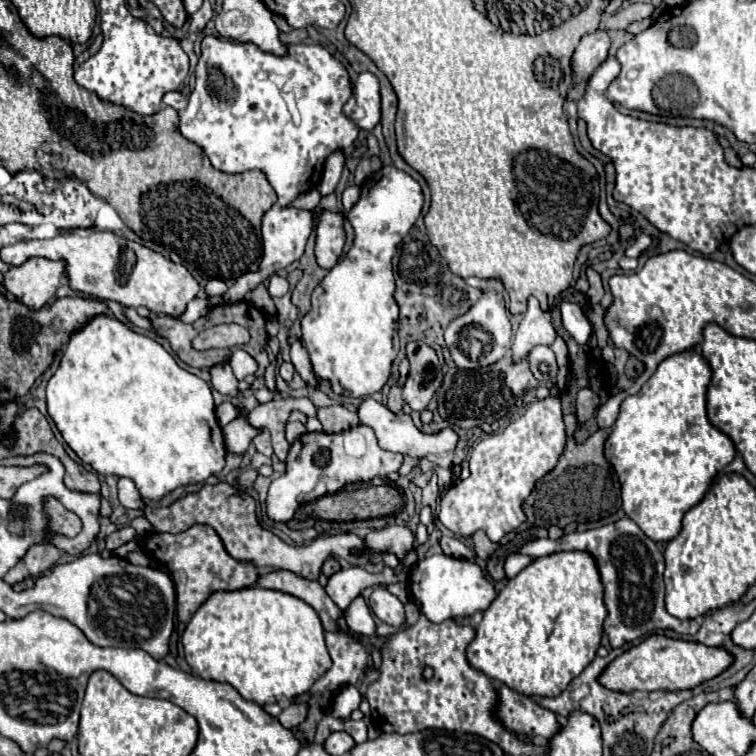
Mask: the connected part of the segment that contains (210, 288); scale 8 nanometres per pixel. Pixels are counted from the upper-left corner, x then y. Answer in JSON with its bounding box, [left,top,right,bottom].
[205,280,227,296]

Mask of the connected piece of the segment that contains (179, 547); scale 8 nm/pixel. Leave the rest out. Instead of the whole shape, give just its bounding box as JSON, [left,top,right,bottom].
[141,524,259,624]

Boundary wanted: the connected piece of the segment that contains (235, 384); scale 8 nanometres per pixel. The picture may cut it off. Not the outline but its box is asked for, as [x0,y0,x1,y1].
[209,362,239,398]

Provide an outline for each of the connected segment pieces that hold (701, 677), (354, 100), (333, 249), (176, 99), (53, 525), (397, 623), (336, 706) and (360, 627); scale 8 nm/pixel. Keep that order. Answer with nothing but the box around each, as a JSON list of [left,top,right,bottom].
[[599,634,733,692],[343,72,381,130],[315,212,345,270],[163,92,187,112],[45,498,81,536],[369,586,405,628],[333,686,361,720],[345,596,375,636]]

